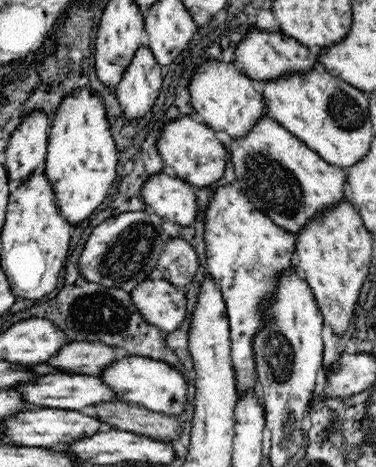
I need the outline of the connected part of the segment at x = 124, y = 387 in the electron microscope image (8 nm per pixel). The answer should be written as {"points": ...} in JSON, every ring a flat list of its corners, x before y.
{"points":[[124,356,101,373,102,382,120,396,123,401,136,403,151,411,175,418,185,411,187,405,187,383,180,370,165,361,144,356]]}

